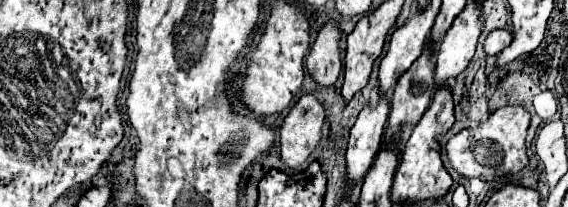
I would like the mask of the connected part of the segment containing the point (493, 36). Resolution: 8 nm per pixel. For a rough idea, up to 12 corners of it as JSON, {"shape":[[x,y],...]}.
{"shape":[[494,29],[486,41],[484,51],[498,55],[512,43],[506,29]]}

